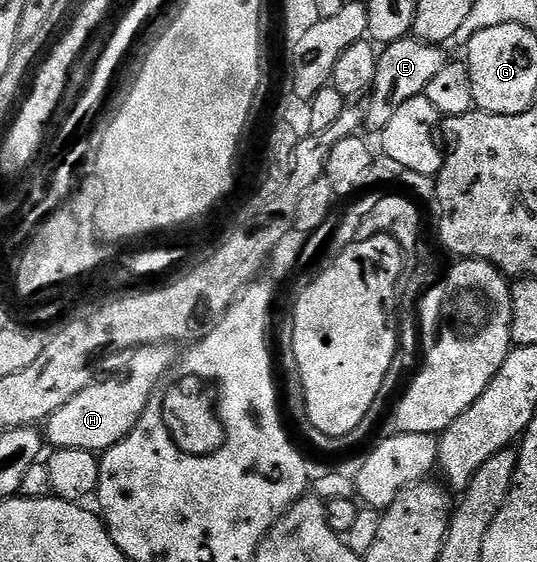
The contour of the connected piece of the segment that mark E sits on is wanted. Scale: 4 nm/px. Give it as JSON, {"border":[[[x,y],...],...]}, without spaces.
{"border":[[[409,37],[387,44],[379,52],[376,75],[370,88],[372,100],[366,106],[366,123],[372,126],[376,133],[383,132],[384,127],[394,117],[398,105],[416,95],[423,95],[431,78],[442,69],[446,61],[445,48],[435,43],[425,43],[422,39]]]}

